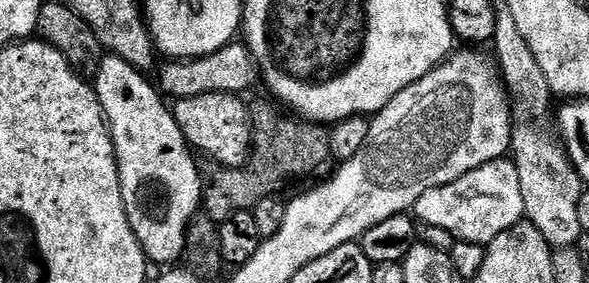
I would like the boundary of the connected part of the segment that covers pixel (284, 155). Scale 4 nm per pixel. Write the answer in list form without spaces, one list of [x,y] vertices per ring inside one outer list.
[[[253,107],[251,111],[251,154],[244,167],[222,167],[220,163],[205,161],[200,164],[201,172],[201,202],[203,211],[214,219],[217,225],[226,223],[241,211],[252,212],[253,207],[263,198],[280,196],[284,187],[313,175],[325,162],[330,162],[329,134],[324,126],[314,125],[308,121],[280,119],[269,107]]]

